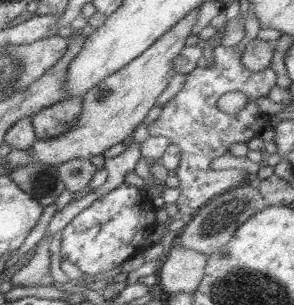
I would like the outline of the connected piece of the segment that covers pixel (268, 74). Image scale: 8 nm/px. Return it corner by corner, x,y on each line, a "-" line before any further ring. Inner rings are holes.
216,43
213,48
214,63
211,68
195,68
185,75
181,90
165,105
159,108
159,115
149,121
146,127
148,136
164,136
180,150
180,162
175,170
179,181
179,195
175,202
179,212
192,215
215,195
245,184
251,175
245,170
211,170
210,163
228,151
233,142
247,143
251,138
259,137
268,117
258,111
255,101
266,97
276,85
276,76
271,68
261,72
250,72
243,67
239,54
234,47
225,47
-
227,92
241,92
247,95
247,105
243,111
229,115
217,109
218,99

